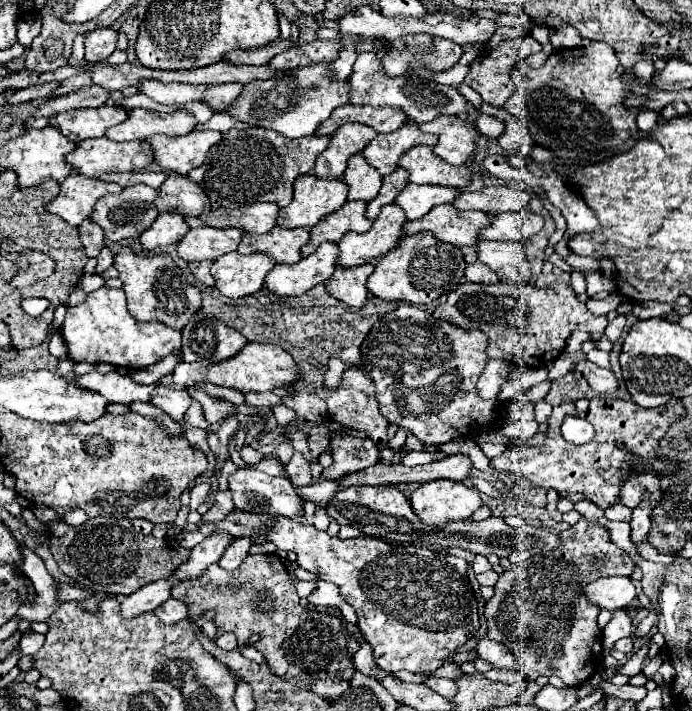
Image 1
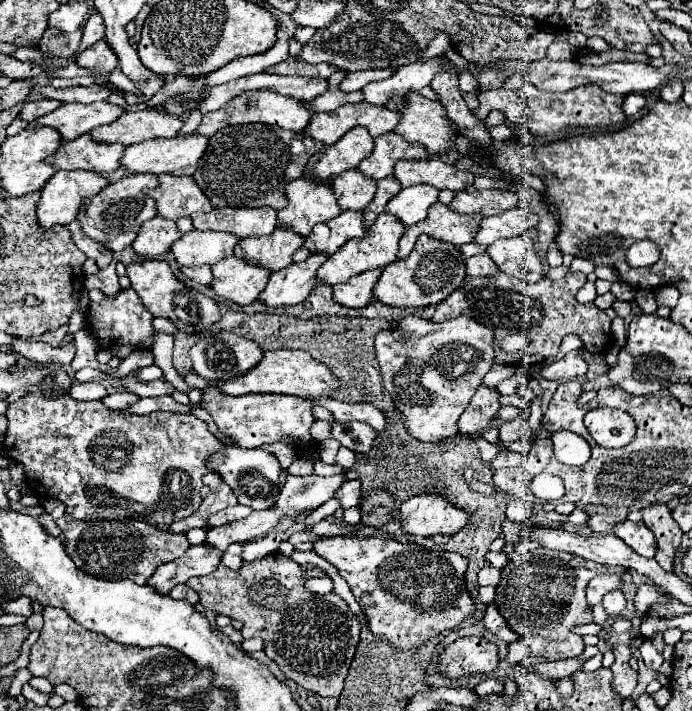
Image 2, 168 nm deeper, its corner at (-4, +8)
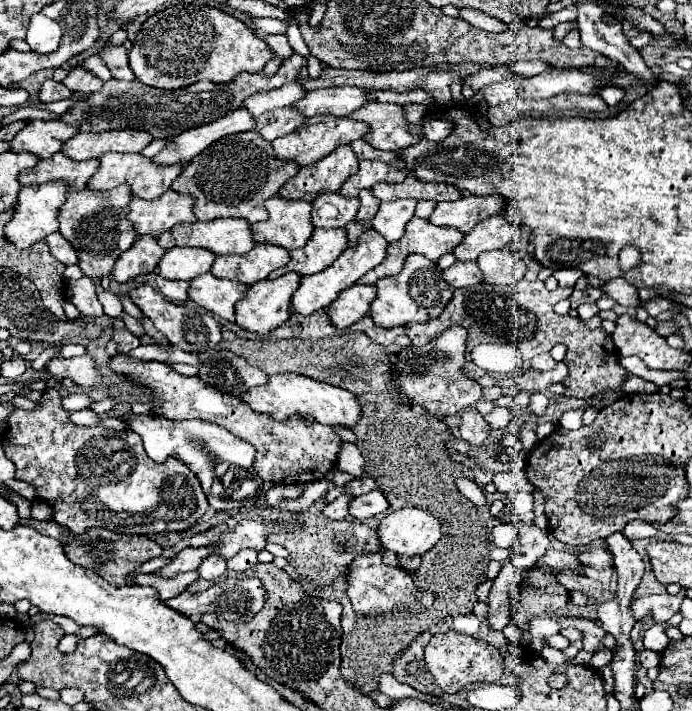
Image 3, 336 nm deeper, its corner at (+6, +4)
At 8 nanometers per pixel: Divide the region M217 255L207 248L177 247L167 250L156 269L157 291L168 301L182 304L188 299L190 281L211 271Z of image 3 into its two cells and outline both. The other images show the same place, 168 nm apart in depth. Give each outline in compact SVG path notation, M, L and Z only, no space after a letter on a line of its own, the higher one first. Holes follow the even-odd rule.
M177 247L167 250L156 269L159 276L169 280L189 280L211 271L217 255L207 248Z
M158 276L155 283L157 291L164 295L168 301L182 304L188 299L189 280L169 280Z

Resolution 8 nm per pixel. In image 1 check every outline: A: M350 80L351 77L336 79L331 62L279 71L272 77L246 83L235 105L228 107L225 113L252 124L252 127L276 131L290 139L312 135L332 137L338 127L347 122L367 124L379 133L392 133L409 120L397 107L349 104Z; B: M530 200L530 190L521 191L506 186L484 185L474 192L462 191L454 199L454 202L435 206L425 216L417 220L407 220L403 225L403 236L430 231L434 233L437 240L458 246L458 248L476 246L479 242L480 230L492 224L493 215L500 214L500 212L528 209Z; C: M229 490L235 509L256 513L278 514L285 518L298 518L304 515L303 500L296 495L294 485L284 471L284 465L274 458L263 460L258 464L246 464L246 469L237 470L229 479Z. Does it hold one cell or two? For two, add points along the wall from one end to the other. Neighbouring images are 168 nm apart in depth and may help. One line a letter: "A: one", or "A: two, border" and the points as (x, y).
A: two, border (348, 103), (337, 106), (317, 128), (315, 134)
B: two, border (450, 203), (460, 210), (477, 209), (491, 216)
C: two, border (244, 469), (256, 469), (269, 475), (288, 478)

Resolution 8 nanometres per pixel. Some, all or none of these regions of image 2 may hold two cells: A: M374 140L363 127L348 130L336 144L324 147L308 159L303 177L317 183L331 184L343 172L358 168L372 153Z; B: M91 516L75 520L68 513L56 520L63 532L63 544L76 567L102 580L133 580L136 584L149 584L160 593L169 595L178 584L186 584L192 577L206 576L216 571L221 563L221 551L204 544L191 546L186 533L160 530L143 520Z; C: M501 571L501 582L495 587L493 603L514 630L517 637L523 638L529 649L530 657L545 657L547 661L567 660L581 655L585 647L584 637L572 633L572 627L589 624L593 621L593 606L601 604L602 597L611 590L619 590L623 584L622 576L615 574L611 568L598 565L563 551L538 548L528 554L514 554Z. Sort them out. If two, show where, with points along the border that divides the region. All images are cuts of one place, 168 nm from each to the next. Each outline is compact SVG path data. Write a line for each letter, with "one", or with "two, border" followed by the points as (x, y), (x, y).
A: one
B: two, border (190, 546), (176, 559), (162, 563), (147, 578), (147, 582)
C: two, border (610, 571), (599, 572), (585, 587), (584, 595), (592, 606)

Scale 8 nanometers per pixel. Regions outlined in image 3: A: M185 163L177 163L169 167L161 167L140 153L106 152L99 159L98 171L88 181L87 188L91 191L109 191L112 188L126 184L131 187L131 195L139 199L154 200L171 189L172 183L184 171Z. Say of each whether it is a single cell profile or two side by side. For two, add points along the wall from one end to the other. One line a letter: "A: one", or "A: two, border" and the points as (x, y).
A: one

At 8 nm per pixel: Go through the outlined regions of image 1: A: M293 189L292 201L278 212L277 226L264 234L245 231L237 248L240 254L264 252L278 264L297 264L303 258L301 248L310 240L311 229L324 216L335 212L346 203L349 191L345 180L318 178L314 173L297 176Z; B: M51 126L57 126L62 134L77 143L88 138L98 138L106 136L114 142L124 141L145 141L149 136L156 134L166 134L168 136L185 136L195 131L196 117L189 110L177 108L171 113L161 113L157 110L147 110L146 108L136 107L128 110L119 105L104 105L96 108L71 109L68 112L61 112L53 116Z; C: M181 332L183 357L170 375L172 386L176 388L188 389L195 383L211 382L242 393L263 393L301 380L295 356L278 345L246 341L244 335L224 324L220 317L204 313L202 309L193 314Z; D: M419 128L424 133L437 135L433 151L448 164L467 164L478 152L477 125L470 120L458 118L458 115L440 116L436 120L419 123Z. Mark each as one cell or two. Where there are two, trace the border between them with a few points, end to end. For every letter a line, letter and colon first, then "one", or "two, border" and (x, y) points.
A: two, border (277, 225), (281, 227), (307, 226), (311, 228)
B: two, border (129, 110), (126, 119), (121, 123), (112, 125), (105, 132), (105, 135)
C: two, border (247, 341), (238, 351), (214, 363), (203, 364), (198, 361), (182, 360)
D: one

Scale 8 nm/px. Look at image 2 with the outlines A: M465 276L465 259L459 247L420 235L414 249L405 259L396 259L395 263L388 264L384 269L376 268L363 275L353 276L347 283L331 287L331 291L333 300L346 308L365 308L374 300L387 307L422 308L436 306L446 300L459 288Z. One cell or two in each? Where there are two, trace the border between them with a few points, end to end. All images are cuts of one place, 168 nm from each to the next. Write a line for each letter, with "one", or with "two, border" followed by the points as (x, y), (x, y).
A: two, border (382, 269), (373, 287), (372, 296), (374, 299)

